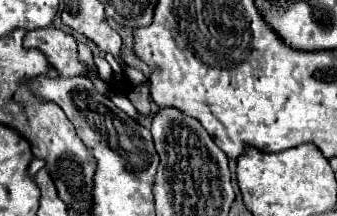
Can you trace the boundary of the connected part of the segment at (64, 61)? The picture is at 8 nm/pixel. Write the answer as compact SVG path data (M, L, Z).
M55 26L27 32L23 38L23 46L41 50L51 66L59 72L59 76L87 74L85 66L77 58L77 40L71 34L57 30Z

